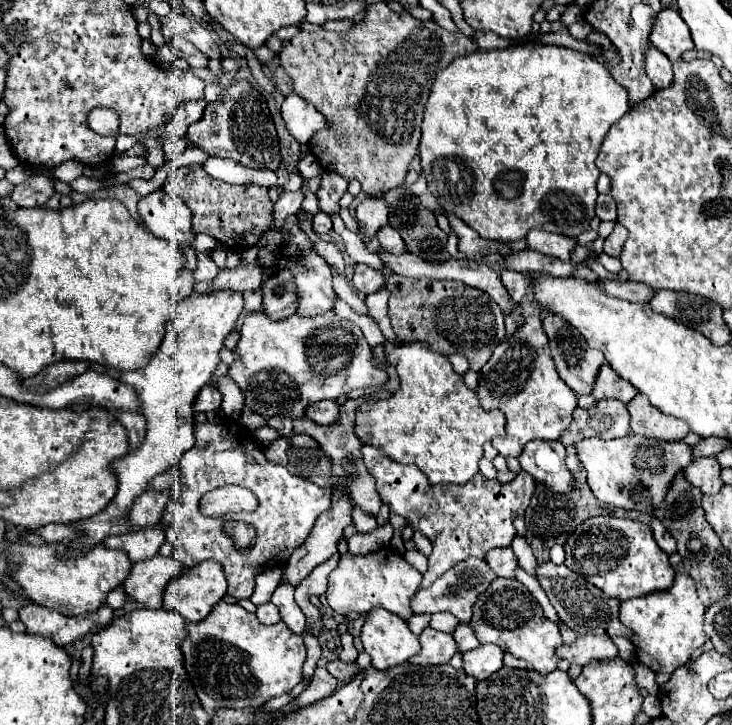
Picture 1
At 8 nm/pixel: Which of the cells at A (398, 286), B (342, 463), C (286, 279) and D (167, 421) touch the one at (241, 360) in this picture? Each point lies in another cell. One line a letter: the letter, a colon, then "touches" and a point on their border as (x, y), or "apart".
A: apart
B: touches (286, 416)
C: touches (276, 318)
D: touches (241, 318)

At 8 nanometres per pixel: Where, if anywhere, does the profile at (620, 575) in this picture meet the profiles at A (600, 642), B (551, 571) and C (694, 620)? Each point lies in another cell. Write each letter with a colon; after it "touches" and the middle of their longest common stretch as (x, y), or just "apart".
A: apart
B: touches (592, 583)
C: touches (652, 591)

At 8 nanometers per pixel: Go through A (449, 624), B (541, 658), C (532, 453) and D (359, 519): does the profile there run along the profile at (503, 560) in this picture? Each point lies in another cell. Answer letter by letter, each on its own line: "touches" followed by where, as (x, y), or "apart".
A: apart
B: touches (506, 577)
C: apart
D: apart

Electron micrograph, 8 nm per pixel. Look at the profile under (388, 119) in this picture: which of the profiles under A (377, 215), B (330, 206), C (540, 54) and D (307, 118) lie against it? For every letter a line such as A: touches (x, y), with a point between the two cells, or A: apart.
A: touches (374, 196)
B: touches (337, 173)
C: touches (430, 93)
D: touches (318, 110)

